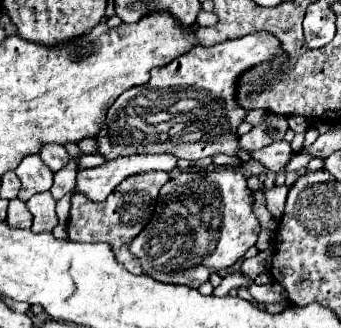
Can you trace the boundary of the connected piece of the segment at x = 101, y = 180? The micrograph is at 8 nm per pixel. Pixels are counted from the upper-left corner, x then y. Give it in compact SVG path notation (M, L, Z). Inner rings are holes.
M132 155L106 161L92 169L78 171L74 191L86 193L92 201L104 201L124 179L146 173L146 171L166 171L170 173L178 165L176 155Z

